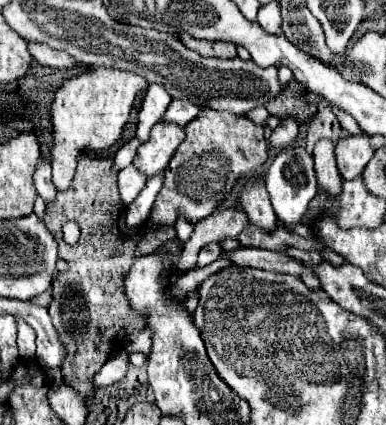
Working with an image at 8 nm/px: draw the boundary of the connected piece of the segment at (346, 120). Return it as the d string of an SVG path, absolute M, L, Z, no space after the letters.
M328 103L328 107L334 111L334 115L338 117L338 121L340 121L340 125L348 131L350 135L356 135L358 133L362 133L358 123L354 121L354 117L350 115L350 113L346 113L346 111L342 111L340 107L336 107L336 105L332 105L332 103Z

